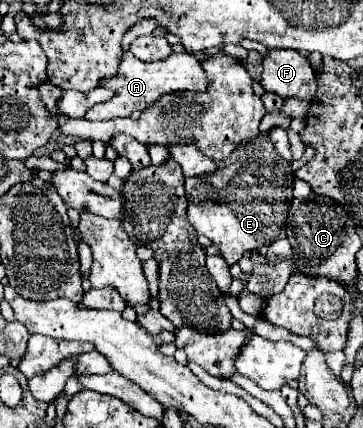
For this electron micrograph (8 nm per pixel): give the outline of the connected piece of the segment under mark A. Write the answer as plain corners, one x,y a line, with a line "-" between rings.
131,52
123,54
123,60
119,64
119,74
103,80
103,86
113,90
115,96
103,104
95,104
87,112
87,120
111,120
111,118
129,118
133,110
147,110
157,102
157,98
169,94
169,92
205,92
209,86
209,78
195,54
171,54
169,58
161,62
141,62

